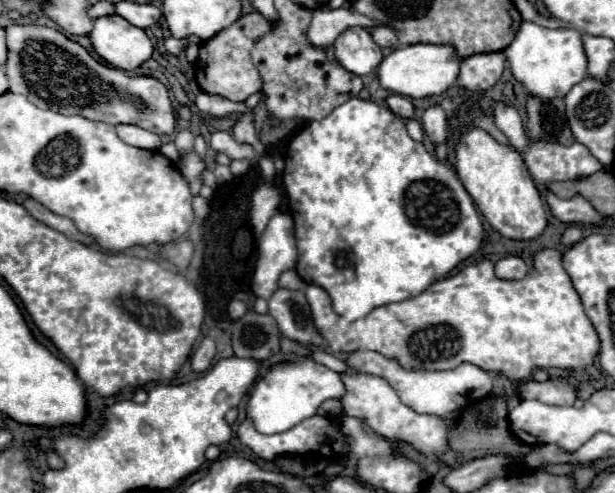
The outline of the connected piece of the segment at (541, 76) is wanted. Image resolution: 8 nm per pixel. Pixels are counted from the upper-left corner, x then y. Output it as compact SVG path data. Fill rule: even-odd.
M523 22L515 40L503 50L503 54L511 64L513 76L529 94L539 98L563 98L587 74L583 34L573 26L551 30L535 22Z

